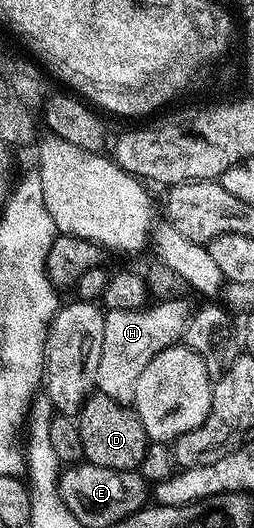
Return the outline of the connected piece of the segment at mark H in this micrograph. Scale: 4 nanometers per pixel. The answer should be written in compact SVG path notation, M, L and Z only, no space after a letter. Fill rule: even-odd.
M186 299L159 301L136 311L109 310L104 319L104 351L100 354L100 368L96 371L97 392L108 395L108 399L116 399L120 405L133 406L136 383L144 367L148 367L160 351L183 340L192 316L188 302Z

